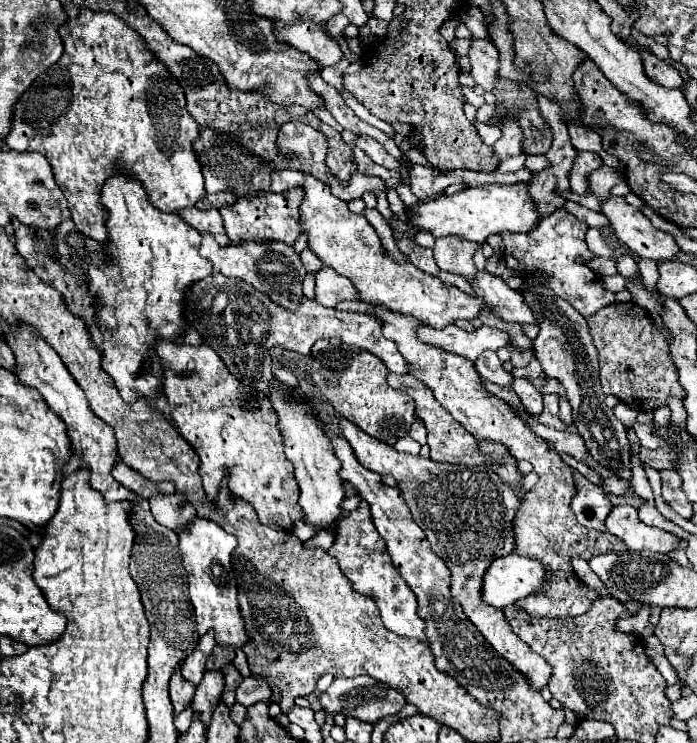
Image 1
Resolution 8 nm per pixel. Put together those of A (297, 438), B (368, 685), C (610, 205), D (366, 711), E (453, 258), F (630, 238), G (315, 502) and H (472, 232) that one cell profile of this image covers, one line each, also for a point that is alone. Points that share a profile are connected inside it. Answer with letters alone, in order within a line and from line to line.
A G
B D
C F
E
H

